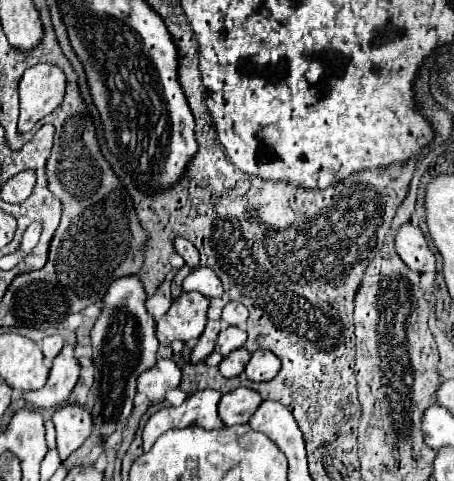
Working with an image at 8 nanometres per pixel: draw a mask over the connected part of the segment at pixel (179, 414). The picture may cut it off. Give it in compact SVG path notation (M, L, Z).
M203 389L191 393L179 407L163 407L153 413L143 429L143 451L149 451L157 437L169 429L183 429L189 425L201 425L205 429L223 427L223 421L217 415L219 399L219 391Z

